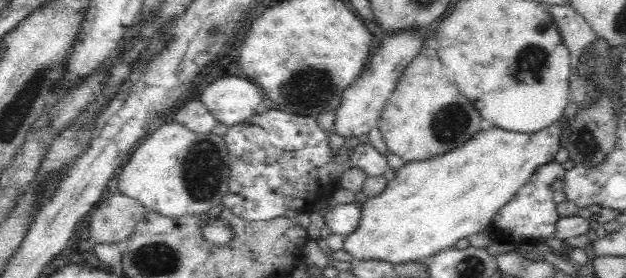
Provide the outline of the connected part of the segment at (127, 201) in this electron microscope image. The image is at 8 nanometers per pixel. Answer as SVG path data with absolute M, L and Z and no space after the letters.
M117 191L111 197L99 200L92 209L89 216L91 239L95 243L124 243L146 212L146 207L139 201Z

